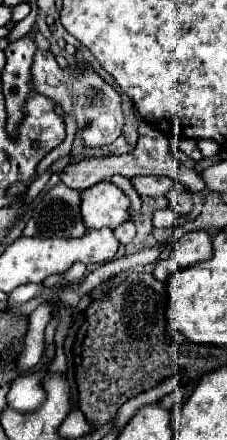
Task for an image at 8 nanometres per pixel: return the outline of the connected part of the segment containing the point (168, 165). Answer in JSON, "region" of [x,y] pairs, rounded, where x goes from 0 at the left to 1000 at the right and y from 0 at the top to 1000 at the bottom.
{"region":[[[630,270],[612,275],[612,320],[604,320],[604,334],[577,343],[577,348],[551,348],[551,352],[471,352],[471,357],[401,357],[401,361],[366,361],[330,375],[295,375],[286,389],[269,393],[269,411],[304,425],[304,430],[339,430],[339,434],[366,434],[366,430],[392,430],[445,411],[489,411],[498,398],[542,398],[542,402],[586,402],[586,398],[736,398],[753,402],[762,411],[815,420],[841,439],[859,434],[894,434],[903,420],[885,420],[885,402],[868,402],[868,389],[859,384],[824,384],[815,375],[797,375],[771,357],[753,357],[753,330],[744,320],[727,320],[736,311],[674,293],[674,284],[639,280]]]}

